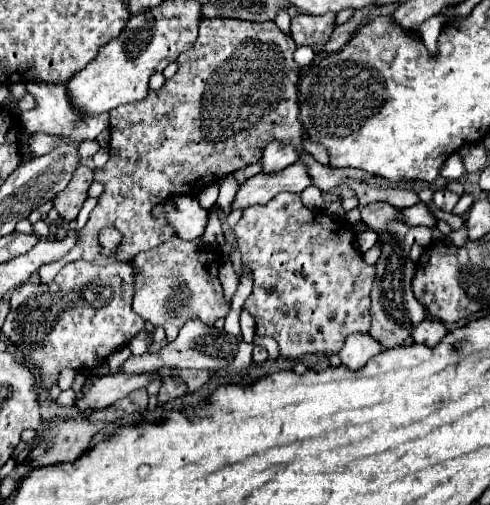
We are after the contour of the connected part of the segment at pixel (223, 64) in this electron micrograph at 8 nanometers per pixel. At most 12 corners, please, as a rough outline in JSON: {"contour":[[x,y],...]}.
{"contour":[[204,19],[178,71],[110,111],[104,193],[62,259],[174,235],[172,195],[292,141],[320,191],[364,171],[302,151],[296,43]]}

